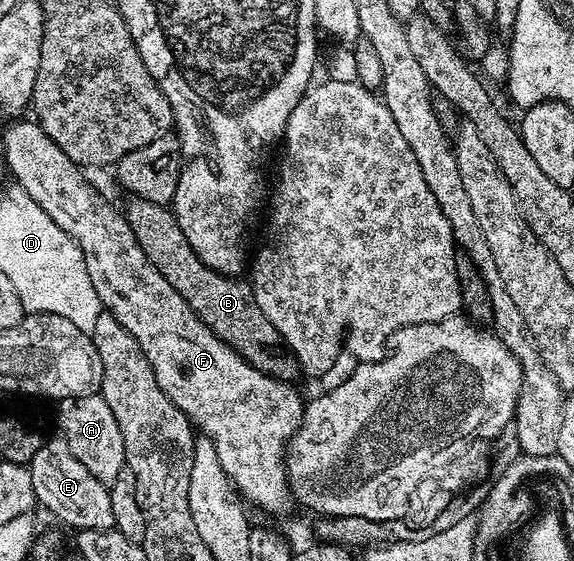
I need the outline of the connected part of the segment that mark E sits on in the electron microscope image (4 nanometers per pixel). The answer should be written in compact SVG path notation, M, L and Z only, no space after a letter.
M54 438L43 442L41 449L37 449L37 457L33 457L29 464L36 504L56 515L65 526L75 527L76 532L112 530L115 522L108 484L97 481L97 477L93 477L93 473L69 453L69 445L65 445L63 438Z

